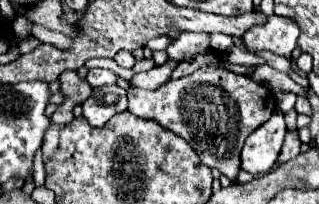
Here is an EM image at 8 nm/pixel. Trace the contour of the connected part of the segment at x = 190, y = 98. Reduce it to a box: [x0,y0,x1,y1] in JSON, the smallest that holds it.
[128,64,274,178]

